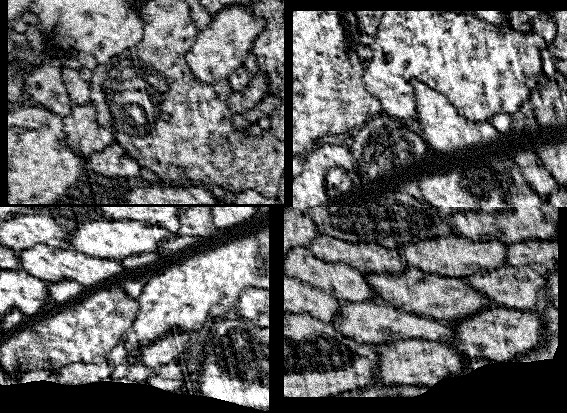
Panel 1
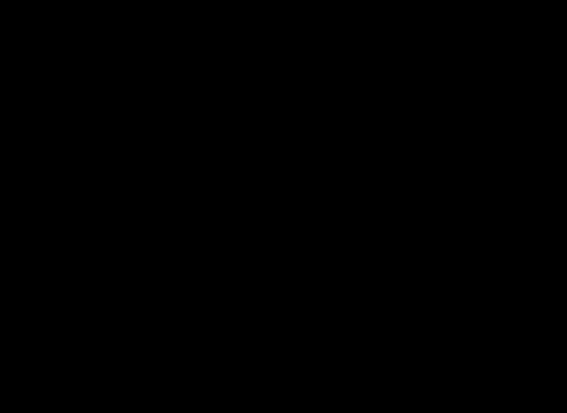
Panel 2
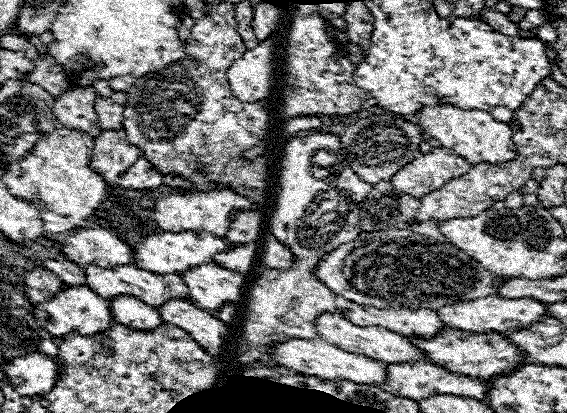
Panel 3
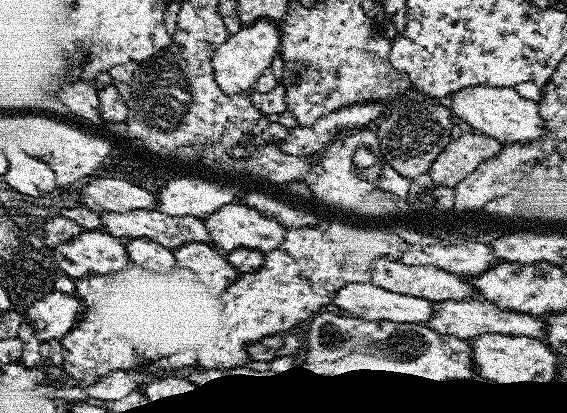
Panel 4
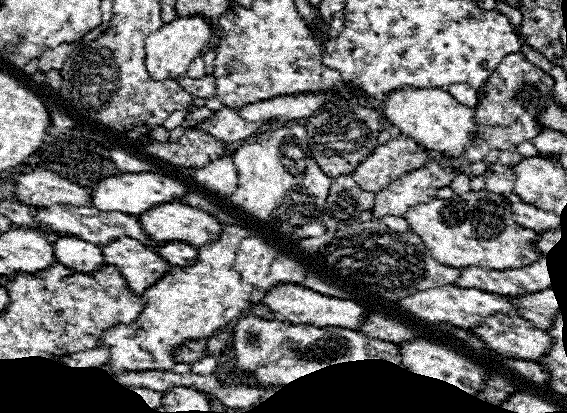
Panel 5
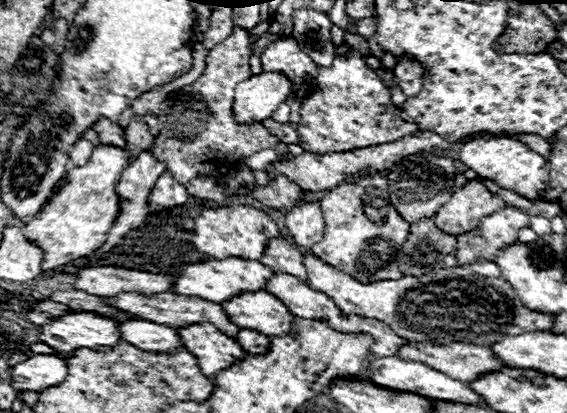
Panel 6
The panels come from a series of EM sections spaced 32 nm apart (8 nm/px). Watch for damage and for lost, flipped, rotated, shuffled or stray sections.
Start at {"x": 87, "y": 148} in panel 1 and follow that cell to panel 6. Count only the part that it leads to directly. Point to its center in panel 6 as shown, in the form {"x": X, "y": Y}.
{"x": 138, "y": 178}

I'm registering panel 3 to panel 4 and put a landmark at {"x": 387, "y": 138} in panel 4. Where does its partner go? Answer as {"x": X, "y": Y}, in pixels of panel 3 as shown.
{"x": 350, "y": 145}

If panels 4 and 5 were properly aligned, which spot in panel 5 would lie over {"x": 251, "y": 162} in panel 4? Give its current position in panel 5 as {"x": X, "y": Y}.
{"x": 179, "y": 141}

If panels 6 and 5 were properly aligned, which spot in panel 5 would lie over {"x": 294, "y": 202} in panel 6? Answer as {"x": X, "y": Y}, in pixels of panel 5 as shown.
{"x": 207, "y": 156}

